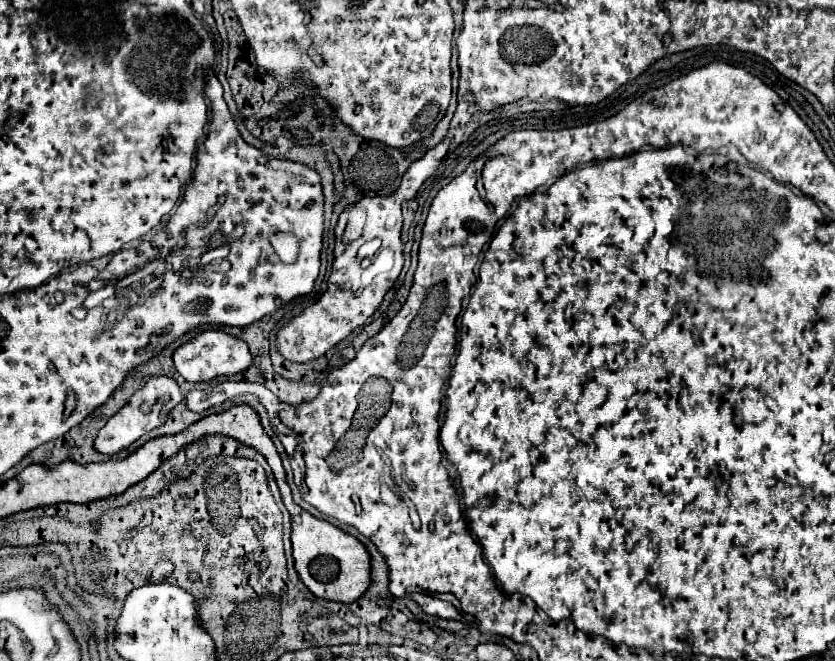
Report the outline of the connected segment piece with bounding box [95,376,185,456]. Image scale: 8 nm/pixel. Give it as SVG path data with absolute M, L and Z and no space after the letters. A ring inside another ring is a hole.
M151 376L151 380L147 380L147 384L135 392L135 396L131 396L129 404L125 404L111 420L107 420L107 424L99 430L97 438L95 438L95 450L99 454L105 454L105 456L115 456L119 454L121 450L129 448L139 436L151 432L153 428L161 426L169 412L179 404L183 402L183 390L179 388L179 384L169 378L169 376Z

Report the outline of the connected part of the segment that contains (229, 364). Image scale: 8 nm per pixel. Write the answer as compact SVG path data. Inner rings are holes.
M221 330L201 332L193 340L179 346L175 350L175 354L173 354L173 360L175 360L175 370L187 382L209 382L209 380L213 380L217 376L229 376L233 372L245 372L253 362L247 344L243 340L231 336L231 334L221 332Z

